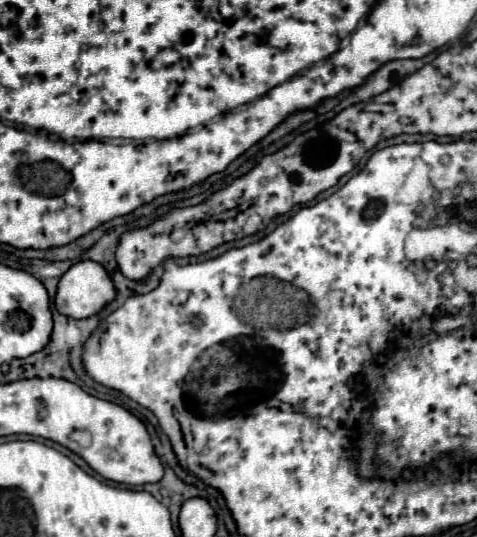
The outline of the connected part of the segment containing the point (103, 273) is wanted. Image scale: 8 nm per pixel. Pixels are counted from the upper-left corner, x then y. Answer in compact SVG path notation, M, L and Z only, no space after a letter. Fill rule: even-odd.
M82 260L76 262L62 278L58 284L58 292L56 292L56 310L64 316L70 318L90 318L94 314L98 314L104 306L108 306L112 300L116 298L116 288L114 282L108 274L108 270L92 260Z

